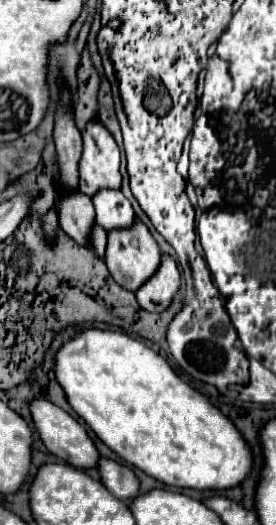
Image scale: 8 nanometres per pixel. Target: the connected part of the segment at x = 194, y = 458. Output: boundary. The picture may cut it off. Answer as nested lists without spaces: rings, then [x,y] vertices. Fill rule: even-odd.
[[[82,328],[58,348],[54,376],[70,408],[112,452],[164,484],[224,490],[240,484],[252,468],[250,448],[234,424],[180,380],[160,354],[128,334]]]

